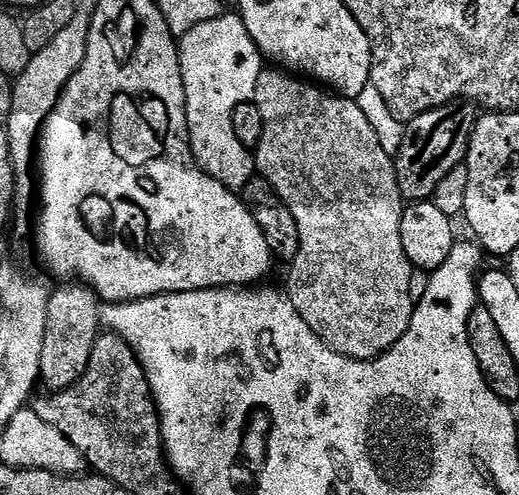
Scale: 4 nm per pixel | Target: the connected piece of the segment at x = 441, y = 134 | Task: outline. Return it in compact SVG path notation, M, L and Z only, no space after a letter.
M452 104L425 112L406 123L403 143L394 160L399 191L408 203L434 199L435 189L449 176L449 172L464 165L467 145L476 121L477 110L474 105Z

